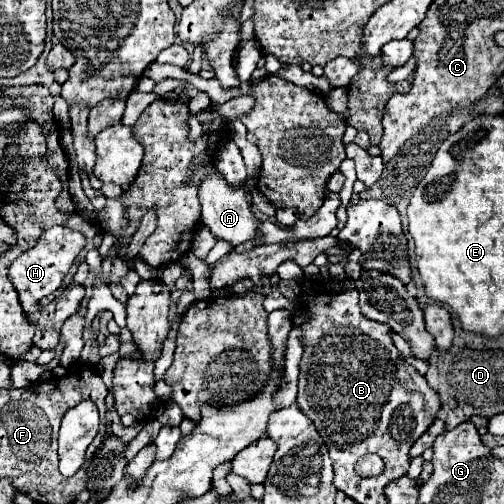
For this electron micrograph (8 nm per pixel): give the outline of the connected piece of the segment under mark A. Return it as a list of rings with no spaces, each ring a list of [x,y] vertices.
[[[210,173],[200,181],[198,197],[202,203],[202,223],[216,235],[216,239],[226,239],[236,247],[248,239],[258,237],[258,219],[250,211],[244,187],[232,187],[224,175]]]

